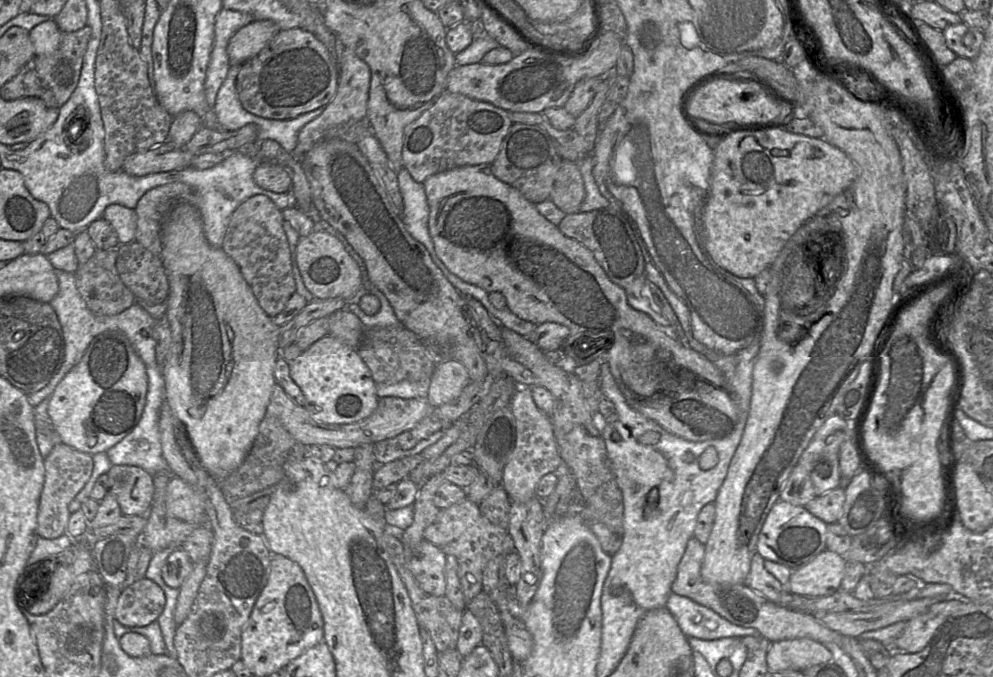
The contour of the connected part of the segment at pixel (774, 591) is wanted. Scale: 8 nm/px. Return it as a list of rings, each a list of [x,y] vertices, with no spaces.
[[[755,552],[745,582],[750,588],[775,604],[780,604],[782,595],[791,593],[764,567],[763,557]]]

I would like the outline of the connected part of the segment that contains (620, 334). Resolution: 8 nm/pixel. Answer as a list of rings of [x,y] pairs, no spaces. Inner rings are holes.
[[[491,164],[477,166],[463,166],[445,170],[428,177],[424,182],[424,189],[430,209],[429,213],[429,234],[434,244],[436,255],[447,269],[464,282],[478,286],[488,293],[500,292],[507,301],[507,308],[518,317],[532,323],[543,324],[555,322],[566,326],[569,329],[569,336],[563,342],[563,347],[569,346],[572,342],[577,344],[580,351],[589,344],[607,345],[606,351],[598,358],[604,358],[609,365],[610,371],[624,395],[627,404],[643,416],[655,421],[669,433],[693,442],[720,439],[732,432],[738,419],[736,405],[730,394],[724,389],[724,376],[722,372],[708,360],[688,345],[680,342],[669,330],[658,325],[646,313],[634,309],[628,303],[623,288],[612,282],[600,264],[596,261],[592,252],[573,238],[565,236],[558,226],[551,223],[542,216],[536,209],[536,204],[526,199],[517,189],[500,181],[491,170]]]

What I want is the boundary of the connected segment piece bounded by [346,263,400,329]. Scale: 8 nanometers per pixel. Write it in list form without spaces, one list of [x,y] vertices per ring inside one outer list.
[[[365,263],[362,267],[362,285],[366,291],[375,295],[380,302],[380,308],[377,313],[373,315],[366,314],[356,302],[351,302],[346,304],[346,309],[351,313],[355,314],[362,322],[366,329],[372,327],[386,327],[398,325],[400,322],[397,316],[394,313],[392,306],[390,305],[386,296],[378,290],[372,283],[369,281],[367,269]]]

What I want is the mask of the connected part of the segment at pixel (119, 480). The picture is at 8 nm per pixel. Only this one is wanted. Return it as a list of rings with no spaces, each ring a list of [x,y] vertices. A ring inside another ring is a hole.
[[[113,465],[108,473],[110,492],[125,516],[146,516],[154,496],[153,475],[134,465]]]

